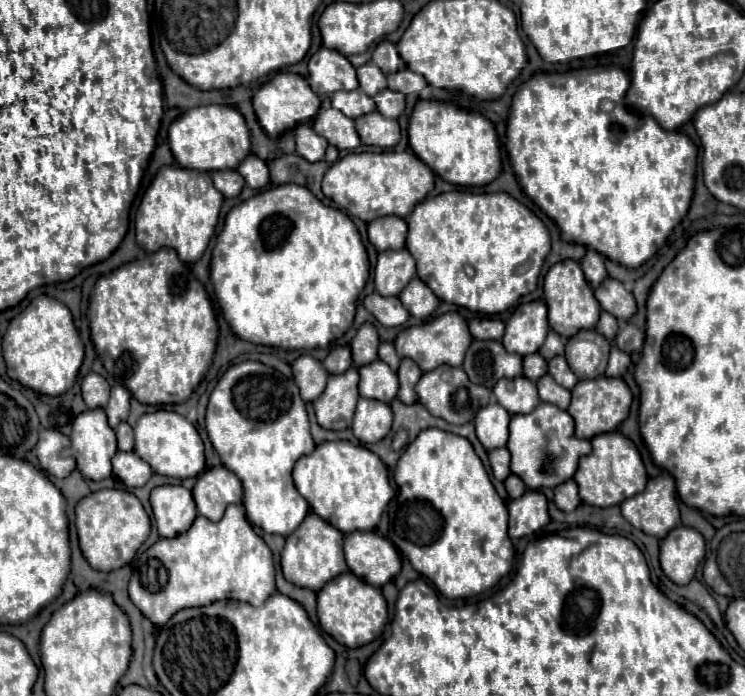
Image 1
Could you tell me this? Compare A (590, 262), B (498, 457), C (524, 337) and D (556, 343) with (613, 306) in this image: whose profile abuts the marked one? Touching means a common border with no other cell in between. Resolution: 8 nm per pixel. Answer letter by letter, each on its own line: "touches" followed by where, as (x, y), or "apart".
A: touches (602, 283)
B: apart
C: apart
D: apart

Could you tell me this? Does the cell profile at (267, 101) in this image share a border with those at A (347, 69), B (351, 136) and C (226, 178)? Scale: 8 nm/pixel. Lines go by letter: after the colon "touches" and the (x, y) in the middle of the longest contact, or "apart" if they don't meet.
A: touches (312, 89)
B: touches (316, 115)
C: apart

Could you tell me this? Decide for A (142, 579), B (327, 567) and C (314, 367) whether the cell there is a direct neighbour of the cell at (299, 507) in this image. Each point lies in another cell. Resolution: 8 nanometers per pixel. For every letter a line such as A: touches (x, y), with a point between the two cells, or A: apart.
A: touches (246, 516)
B: touches (298, 525)
C: touches (298, 391)

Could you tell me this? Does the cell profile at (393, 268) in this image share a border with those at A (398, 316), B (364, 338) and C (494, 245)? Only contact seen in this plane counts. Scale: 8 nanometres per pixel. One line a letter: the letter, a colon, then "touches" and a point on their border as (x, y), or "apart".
A: touches (384, 295)
B: apart
C: touches (413, 259)

